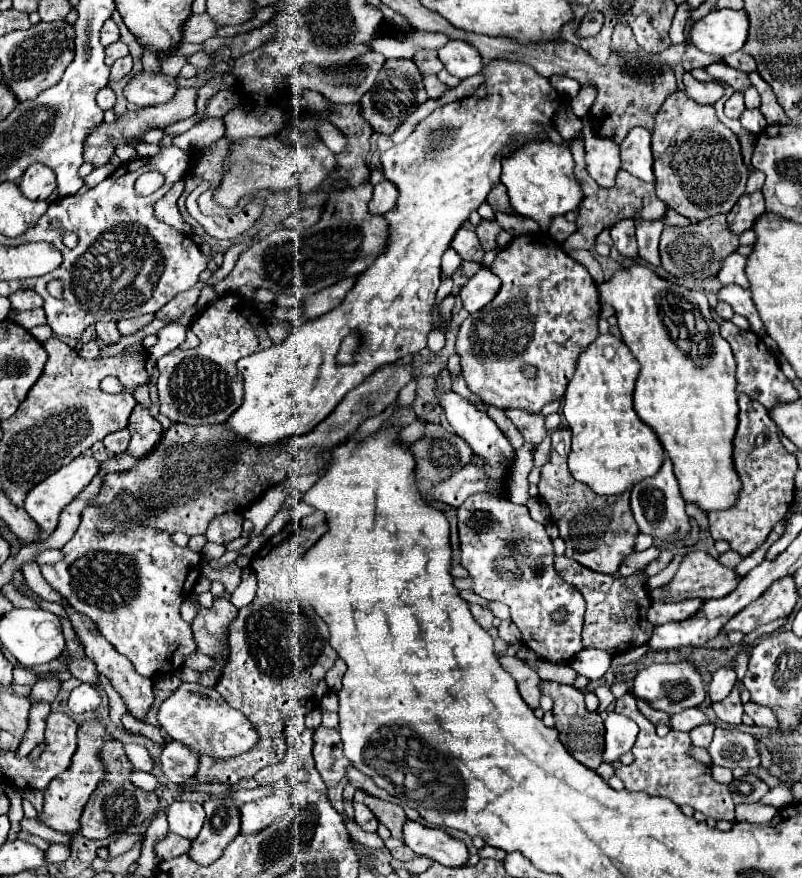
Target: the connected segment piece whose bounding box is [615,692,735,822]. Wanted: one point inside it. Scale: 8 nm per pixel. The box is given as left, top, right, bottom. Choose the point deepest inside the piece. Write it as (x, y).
(662, 768)

